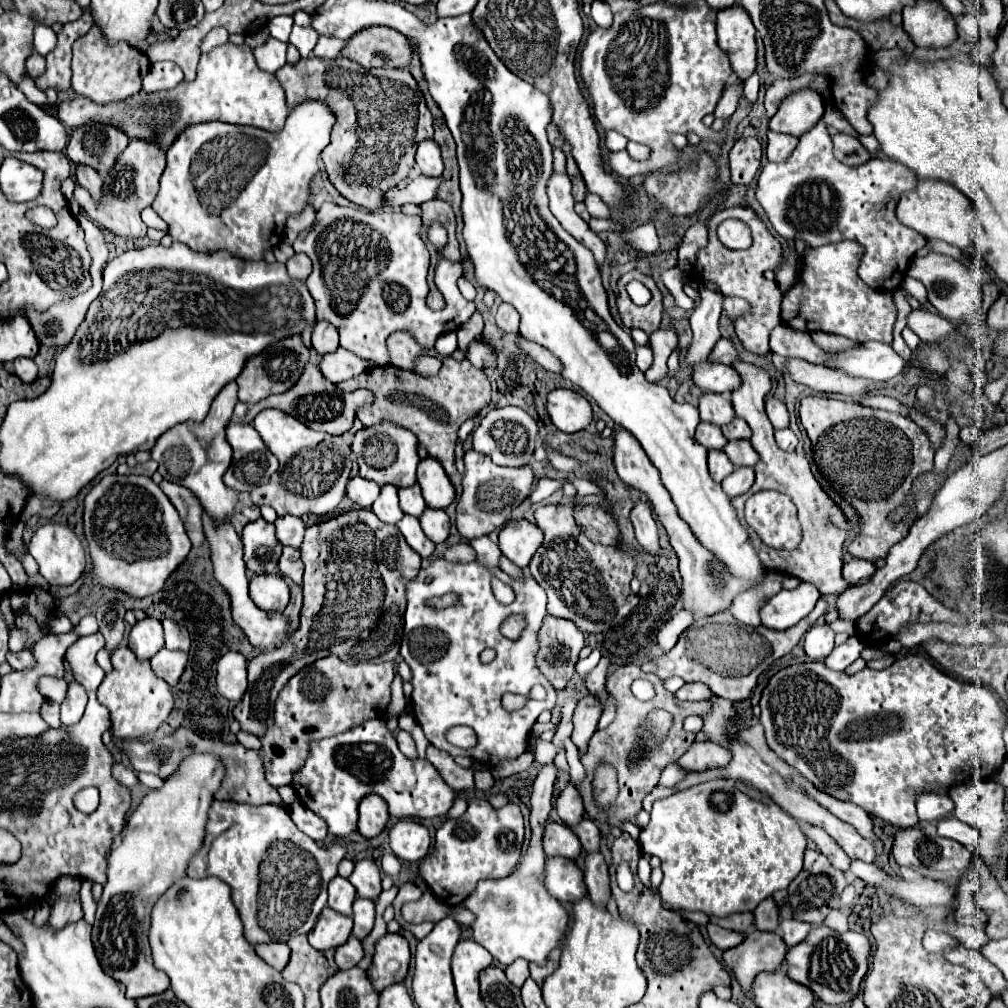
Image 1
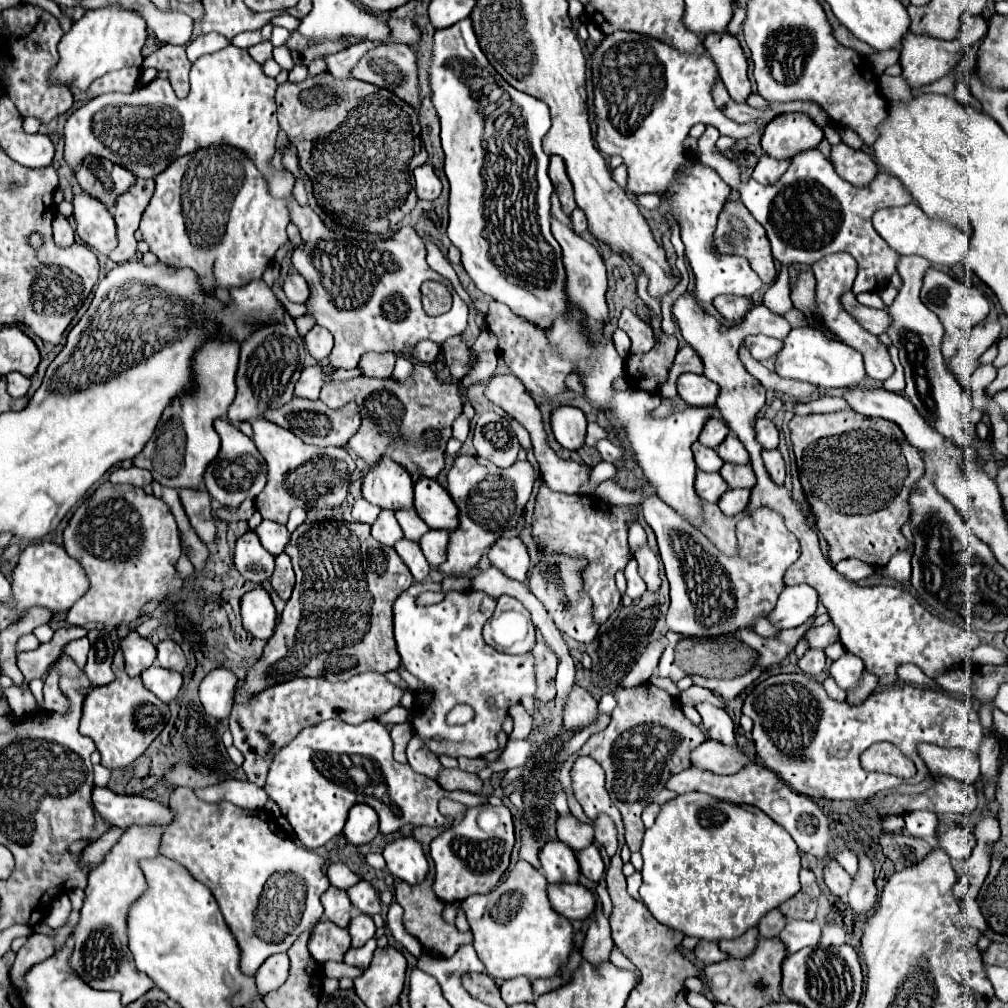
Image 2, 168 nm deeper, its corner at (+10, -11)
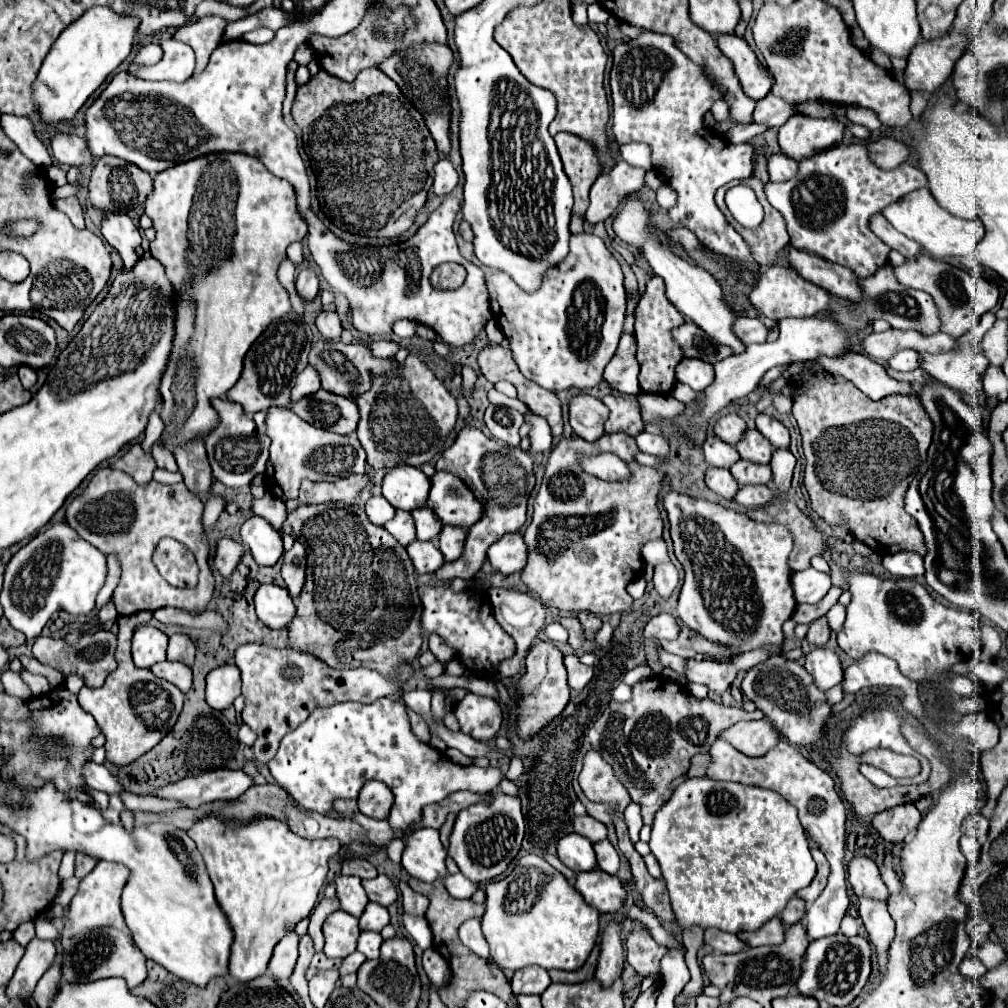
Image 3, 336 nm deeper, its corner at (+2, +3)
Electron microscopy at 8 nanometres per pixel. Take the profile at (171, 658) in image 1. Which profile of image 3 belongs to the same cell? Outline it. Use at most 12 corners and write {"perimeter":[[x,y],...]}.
{"perimeter":[[158,662],[150,668],[158,678],[184,694],[192,686],[192,670],[178,662]]}

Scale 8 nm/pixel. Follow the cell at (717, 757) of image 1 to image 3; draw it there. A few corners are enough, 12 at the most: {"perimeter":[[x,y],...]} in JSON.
{"perimeter":[[766,718],[738,722],[720,738],[746,756],[762,756],[780,742]]}

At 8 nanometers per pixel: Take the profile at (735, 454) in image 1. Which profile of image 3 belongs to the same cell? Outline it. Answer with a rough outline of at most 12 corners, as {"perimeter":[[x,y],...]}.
{"perimeter":[[738,460],[730,468],[740,486],[768,484],[770,466]]}

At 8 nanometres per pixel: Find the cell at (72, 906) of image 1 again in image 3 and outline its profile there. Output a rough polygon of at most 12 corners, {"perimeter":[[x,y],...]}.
{"perimeter":[[30,940],[6,996],[28,1000],[56,958],[54,942]]}

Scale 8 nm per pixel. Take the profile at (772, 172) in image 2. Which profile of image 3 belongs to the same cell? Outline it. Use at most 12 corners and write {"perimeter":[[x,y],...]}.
{"perimeter":[[784,154],[768,160],[770,182],[792,180],[798,162]]}

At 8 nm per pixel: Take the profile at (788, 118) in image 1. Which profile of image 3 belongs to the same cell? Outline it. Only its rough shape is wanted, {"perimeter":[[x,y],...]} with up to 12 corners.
{"perimeter":[[794,114],[778,130],[796,162],[840,144],[838,120]]}

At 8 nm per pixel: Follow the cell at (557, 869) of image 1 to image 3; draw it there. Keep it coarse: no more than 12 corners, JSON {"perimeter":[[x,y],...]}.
{"perimeter":[[600,868],[574,888],[602,914],[624,908],[626,888]]}

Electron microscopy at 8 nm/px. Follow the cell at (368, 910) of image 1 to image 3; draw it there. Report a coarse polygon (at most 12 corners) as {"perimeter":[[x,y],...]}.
{"perimeter":[[368,902],[360,930],[380,932],[390,924],[388,910]]}

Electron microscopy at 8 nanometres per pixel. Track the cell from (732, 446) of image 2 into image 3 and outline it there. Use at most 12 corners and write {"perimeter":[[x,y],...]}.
{"perimeter":[[758,430],[736,444],[742,460],[770,464],[774,446]]}

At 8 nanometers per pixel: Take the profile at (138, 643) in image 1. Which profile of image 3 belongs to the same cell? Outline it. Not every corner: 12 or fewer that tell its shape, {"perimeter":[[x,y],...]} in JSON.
{"perimeter":[[140,626],[132,638],[138,668],[166,660],[168,636]]}

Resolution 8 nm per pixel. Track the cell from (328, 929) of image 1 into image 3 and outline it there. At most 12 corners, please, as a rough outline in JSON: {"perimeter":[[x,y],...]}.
{"perimeter":[[332,912],[322,926],[328,958],[356,950],[358,918]]}

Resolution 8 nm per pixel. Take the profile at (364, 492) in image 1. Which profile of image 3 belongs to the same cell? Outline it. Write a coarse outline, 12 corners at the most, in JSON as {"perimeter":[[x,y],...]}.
{"perimeter":[[384,496],[366,502],[366,514],[372,524],[384,526],[396,510]]}

